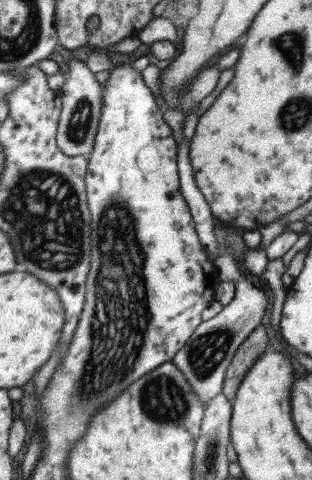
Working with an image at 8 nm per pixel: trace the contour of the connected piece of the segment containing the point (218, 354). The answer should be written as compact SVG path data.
M225 253L212 261L217 271L219 282L234 284L232 301L224 305L211 319L202 322L192 335L188 337L178 352L174 353L171 363L184 375L192 393L206 405L221 392L223 376L232 360L234 352L241 342L260 325L260 318L266 310L266 296L261 289L250 284L236 269L236 263L231 253Z

